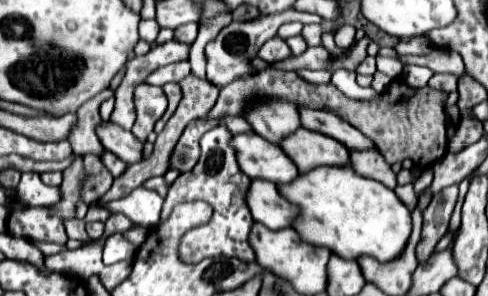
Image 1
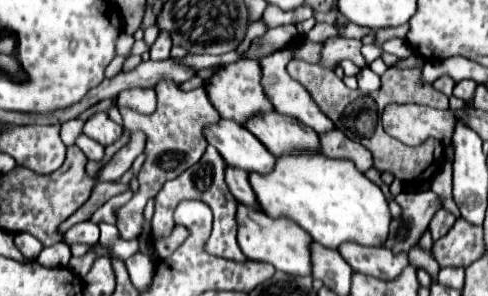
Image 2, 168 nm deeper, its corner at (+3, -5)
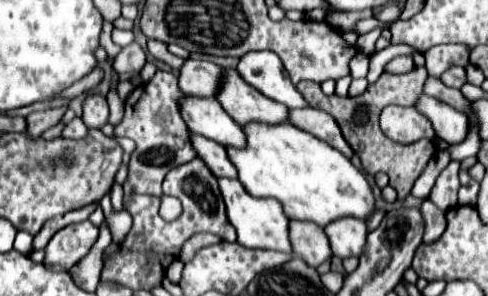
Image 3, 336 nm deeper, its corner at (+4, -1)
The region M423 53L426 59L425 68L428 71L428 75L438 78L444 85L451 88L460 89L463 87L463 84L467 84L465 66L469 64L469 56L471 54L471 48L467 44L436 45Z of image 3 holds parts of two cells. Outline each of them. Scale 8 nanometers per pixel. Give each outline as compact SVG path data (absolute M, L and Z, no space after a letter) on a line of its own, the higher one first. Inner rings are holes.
M451 43L436 45L423 52L428 75L440 79L440 75L452 66L465 67L469 64L471 48L467 44Z
M452 66L440 75L439 80L448 87L460 89L463 84L467 84L466 75L465 67Z

